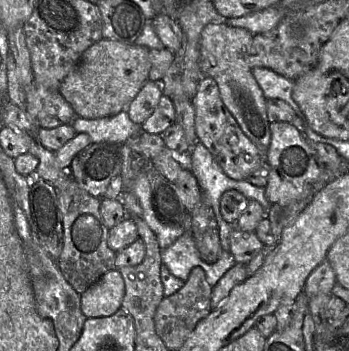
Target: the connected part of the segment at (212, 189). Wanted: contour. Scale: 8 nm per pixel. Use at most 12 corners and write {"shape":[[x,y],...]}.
{"shape":[[199,141],[183,160],[211,203],[222,248],[235,224],[222,218],[221,196],[237,190],[267,210],[265,188],[228,177]]}

